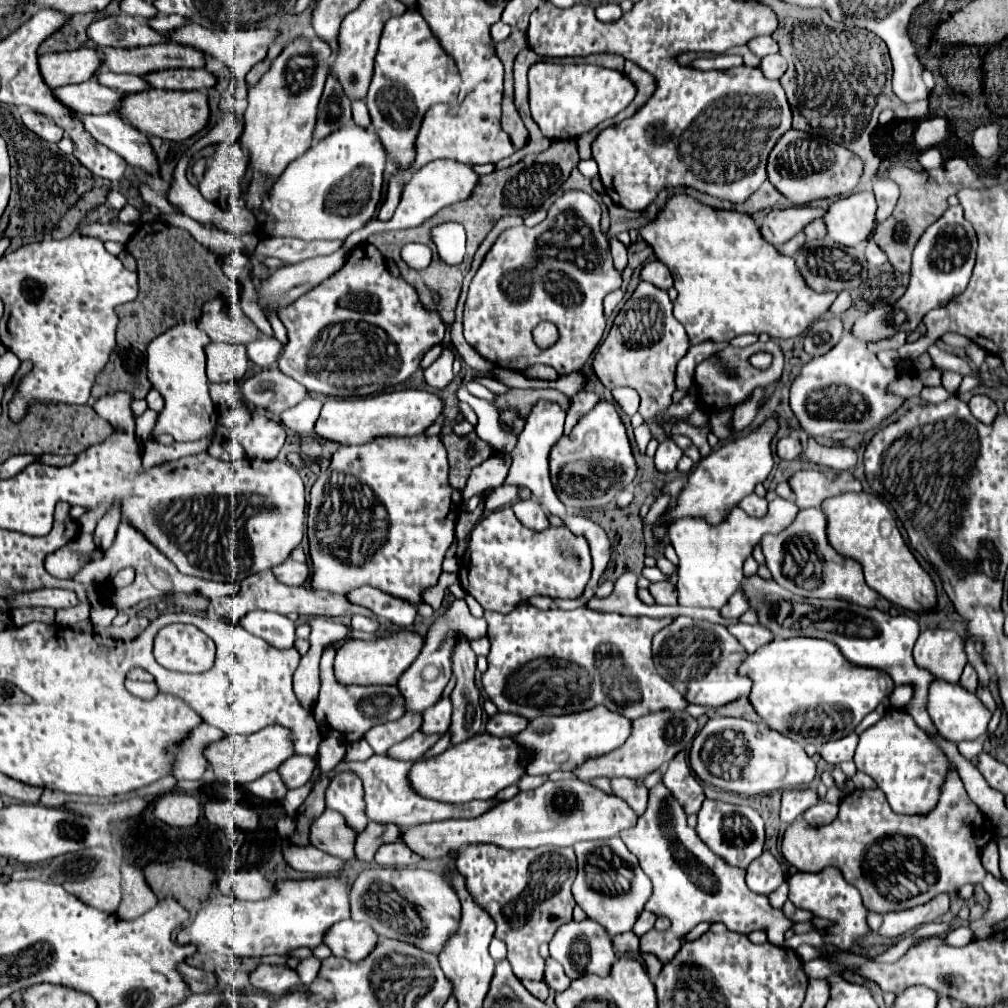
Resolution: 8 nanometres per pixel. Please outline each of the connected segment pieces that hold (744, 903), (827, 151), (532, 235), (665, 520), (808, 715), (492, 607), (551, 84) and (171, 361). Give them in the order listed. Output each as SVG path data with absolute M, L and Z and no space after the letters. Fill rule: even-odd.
M663 783L649 791L647 811L639 817L633 829L621 831L621 839L627 849L637 855L641 869L653 883L653 893L645 903L645 911L665 915L671 921L669 929L652 929L641 936L640 952L669 959L675 957L683 937L701 921L719 921L727 929L745 935L755 929L765 929L769 943L779 947L783 945L783 935L791 929L791 921L781 909L773 909L765 895L751 893L745 885L745 869L727 865L721 857L713 855L703 841L699 841L695 829L687 825L685 811Z
M791 129L775 145L767 163L769 181L795 205L807 205L815 199L845 197L849 195L863 173L861 159L849 153L843 145L837 145L821 135L811 135L807 131Z
M570 190L560 196L550 207L545 217L545 221L541 221L539 225L535 227L525 227L525 225L519 225L519 227L511 227L511 229L505 229L499 239L495 241L495 245L491 247L491 251L485 255L479 271L475 273L473 281L471 281L471 287L469 287L469 293L467 293L467 301L465 301L465 311L463 311L463 335L465 335L465 341L475 347L485 359L489 359L491 363L495 363L497 367L503 367L503 369L513 369L513 371L523 371L525 367L533 365L533 363L543 363L543 365L549 365L553 367L559 375L567 375L567 373L573 373L573 371L579 371L587 359L591 357L591 353L595 351L595 347L599 345L601 337L603 337L603 331L605 331L605 315L603 315L603 299L607 293L615 291L621 287L621 273L615 271L613 267L613 259L611 259L611 253L609 253L609 239L605 237L605 233L601 231L599 227L599 221L601 221L601 207L599 203L595 203L587 193L580 190ZM583 221L590 228L590 231L583 229ZM541 321L551 321L559 327L559 341L549 347L549 349L541 349L533 343L533 337L531 337L531 331L541 323Z
M769 419L763 427L735 437L733 441L725 443L721 449L709 453L701 459L701 463L687 475L687 483L677 495L675 507L667 509L665 517L661 517L653 525L653 537L657 543L663 543L669 525L681 517L703 517L709 525L717 525L723 521L733 507L739 505L743 497L753 493L757 483L763 483L773 467L773 455L771 455L771 439L777 431L775 419Z
M791 637L791 639L775 639L769 645L761 647L753 655L745 659L741 665L741 675L747 675L753 679L753 691L749 695L751 705L759 713L759 717L775 731L781 731L783 735L791 737L793 741L807 745L813 743L815 747L841 739L855 731L855 727L861 723L861 719L871 713L895 687L891 677L873 667L861 667L851 661L847 661L837 645L823 639L813 637Z
M511 507L497 509L475 525L475 529L469 535L467 551L459 563L461 565L457 575L461 587L469 595L473 595L485 609L497 613L511 613L519 603L525 603L529 597L535 595L575 599L583 595L583 589L591 577L591 553L585 537L573 535L565 525L549 527L543 531L531 531L515 517Z
M535 63L528 72L529 107L542 134L553 139L575 139L601 121L615 117L635 97L635 85L625 73L597 65L555 65Z
M197 321L175 325L149 343L147 375L165 401L151 431L151 441L157 441L157 437L165 433L173 435L178 442L197 441L213 433L213 421L207 411L207 403L211 403L211 399L205 375L205 347L209 343L209 335L197 327Z

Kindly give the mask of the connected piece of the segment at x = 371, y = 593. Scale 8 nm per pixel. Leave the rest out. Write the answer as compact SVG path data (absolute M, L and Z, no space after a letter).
M369 585L351 591L347 597L353 603L371 609L379 619L391 621L399 627L411 627L417 617L417 605L399 597L389 597L389 593L381 593L379 589L373 589Z

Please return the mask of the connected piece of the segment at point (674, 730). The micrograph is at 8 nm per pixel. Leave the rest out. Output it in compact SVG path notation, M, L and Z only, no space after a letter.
M687 711L649 713L633 721L633 731L621 747L613 749L611 753L599 759L583 763L579 769L575 769L575 775L581 781L591 781L595 777L629 777L629 779L645 777L655 769L659 769L663 763L671 761L679 751L683 751L697 733L699 733L699 721L693 719Z

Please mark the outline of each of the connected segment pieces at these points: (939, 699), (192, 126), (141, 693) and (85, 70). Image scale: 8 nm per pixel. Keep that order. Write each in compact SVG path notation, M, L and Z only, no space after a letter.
M933 681L929 687L929 703L927 703L927 711L937 727L937 731L941 733L941 737L947 737L951 741L973 741L981 735L987 735L987 725L993 717L993 713L979 701L979 697L971 691L967 691L965 687L961 687L961 683L949 683L949 681Z
M149 89L143 93L127 95L121 101L119 117L131 121L145 135L155 135L169 141L185 141L195 133L203 131L209 123L209 95L205 89L201 91L165 91L165 89Z
M126 679L125 680L125 687L128 691L134 694L137 697L142 699L152 699L157 695L159 689L155 682L148 682L147 686L140 686L139 684L133 683L133 681Z
M93 47L65 53L47 53L39 57L39 67L45 83L55 89L93 79L101 71L101 55Z

